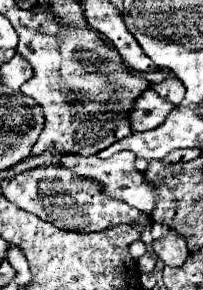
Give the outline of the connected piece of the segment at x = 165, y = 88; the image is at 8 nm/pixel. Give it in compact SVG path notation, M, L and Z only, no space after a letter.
M169 77L167 81L163 81L159 85L153 85L153 91L157 91L163 99L171 101L173 105L179 105L185 97L185 87L177 77Z

